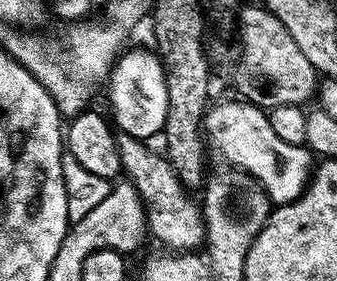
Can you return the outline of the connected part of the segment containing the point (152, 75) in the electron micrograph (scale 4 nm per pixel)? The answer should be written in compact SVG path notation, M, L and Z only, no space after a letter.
M153 50L129 51L119 54L108 76L110 107L114 110L112 119L121 132L143 141L150 141L150 138L157 131L159 134L166 125L168 113L166 73L162 69L161 59Z

